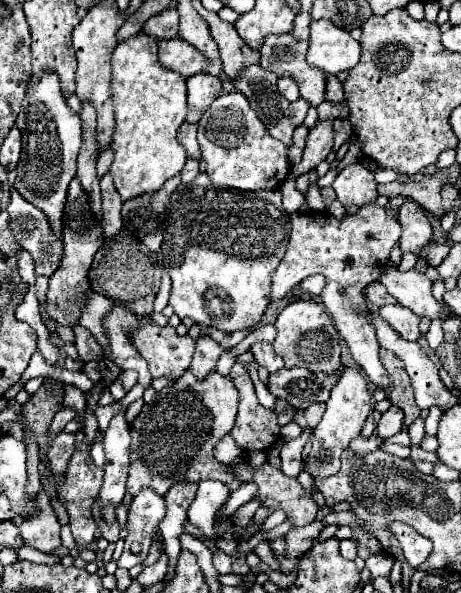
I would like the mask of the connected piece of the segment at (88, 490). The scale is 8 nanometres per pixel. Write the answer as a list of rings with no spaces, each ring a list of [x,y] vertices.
[[[82,444],[74,452],[74,456],[70,458],[70,466],[68,466],[66,474],[64,474],[66,482],[60,488],[60,498],[66,504],[66,510],[68,510],[68,516],[70,516],[72,536],[74,536],[76,544],[80,544],[80,546],[94,542],[96,534],[98,534],[96,522],[92,520],[92,504],[94,504],[94,498],[98,496],[98,490],[102,486],[102,474],[104,474],[104,470],[98,468],[98,466],[94,466],[94,462],[90,458],[90,448],[86,444]]]

